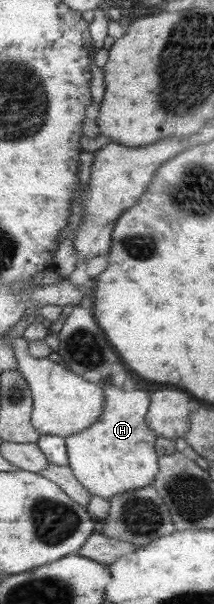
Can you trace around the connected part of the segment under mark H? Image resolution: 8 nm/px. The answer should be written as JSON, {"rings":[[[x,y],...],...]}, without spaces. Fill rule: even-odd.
{"rings":[[[101,385],[105,392],[104,412],[97,424],[66,439],[75,477],[93,496],[111,498],[152,485],[160,473],[160,455],[156,451],[157,434],[148,423],[152,404],[147,391],[123,391],[115,385]]]}

